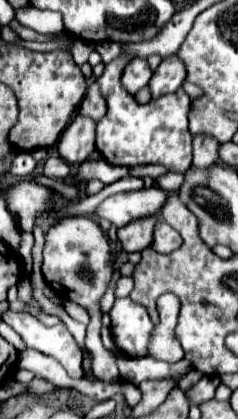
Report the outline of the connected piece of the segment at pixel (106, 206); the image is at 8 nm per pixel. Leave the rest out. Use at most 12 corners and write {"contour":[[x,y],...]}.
{"contour":[[160,187],[118,193],[94,215],[124,227],[158,215],[166,191]]}

